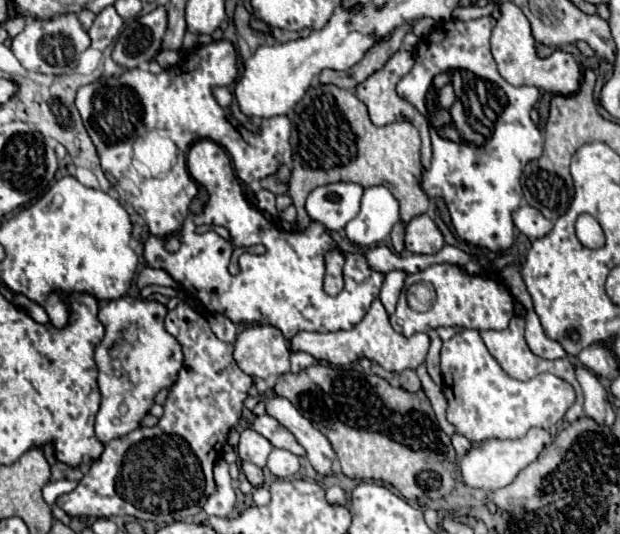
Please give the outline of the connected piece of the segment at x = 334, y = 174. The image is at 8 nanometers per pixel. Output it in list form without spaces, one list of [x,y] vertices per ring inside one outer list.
[[[321,83],[309,87],[309,93],[305,93],[305,97],[295,105],[291,121],[295,123],[291,135],[295,167],[289,179],[289,197],[297,207],[295,229],[307,229],[311,223],[305,211],[307,195],[315,187],[335,181],[351,181],[361,187],[389,187],[401,207],[401,223],[397,223],[397,227],[405,227],[413,217],[429,209],[429,199],[419,187],[421,139],[409,121],[403,119],[393,121],[393,125],[387,127],[375,127],[367,115],[365,103],[361,103],[353,91]]]

